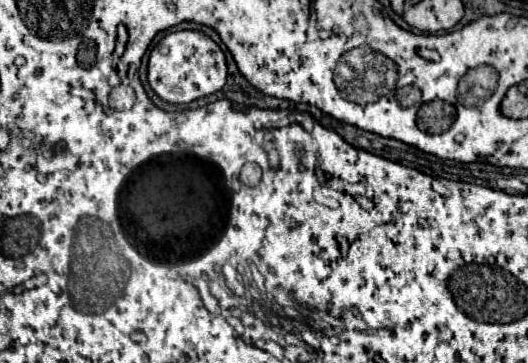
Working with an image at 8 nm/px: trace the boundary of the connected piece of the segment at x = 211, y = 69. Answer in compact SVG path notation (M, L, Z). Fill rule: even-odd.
M176 31L168 33L150 55L148 81L160 99L170 103L190 103L214 91L220 91L226 83L226 57L222 49L200 31Z

